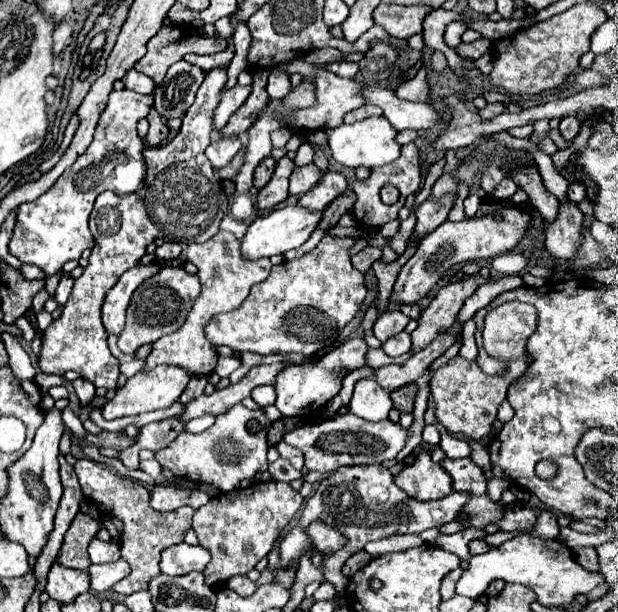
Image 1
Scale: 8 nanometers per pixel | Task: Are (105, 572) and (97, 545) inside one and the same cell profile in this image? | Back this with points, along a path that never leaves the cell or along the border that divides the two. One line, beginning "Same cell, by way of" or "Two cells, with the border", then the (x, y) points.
Two cells, with the border (91, 564), (109, 563), (119, 561), (121, 558)

